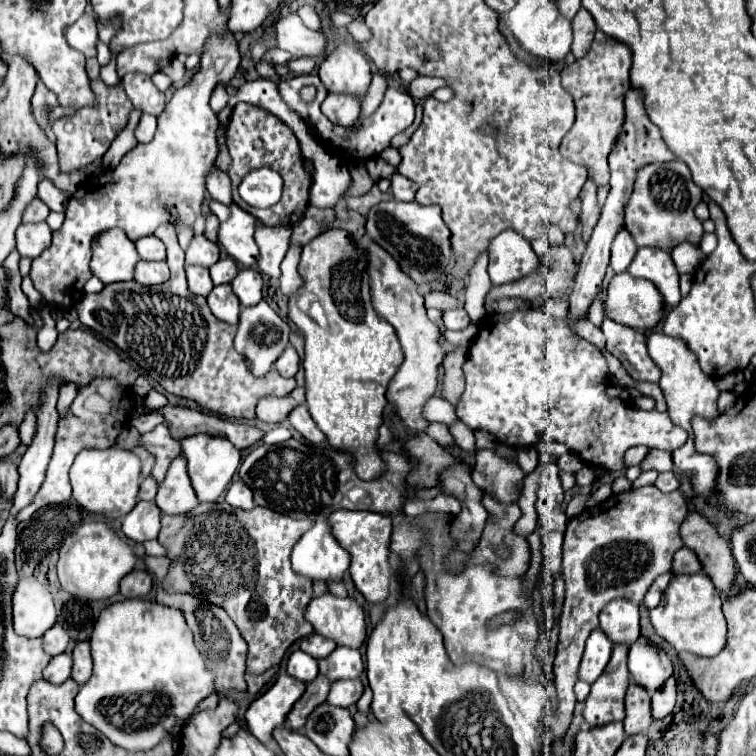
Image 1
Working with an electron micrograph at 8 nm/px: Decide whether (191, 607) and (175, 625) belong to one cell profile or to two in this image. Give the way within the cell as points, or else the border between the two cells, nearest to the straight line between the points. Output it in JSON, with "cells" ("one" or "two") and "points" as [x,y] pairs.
{"cells":"two","points":[[154,599],[163,606],[170,606],[182,612],[189,628],[194,634],[194,641],[198,651],[203,655],[207,666],[211,667]]}

